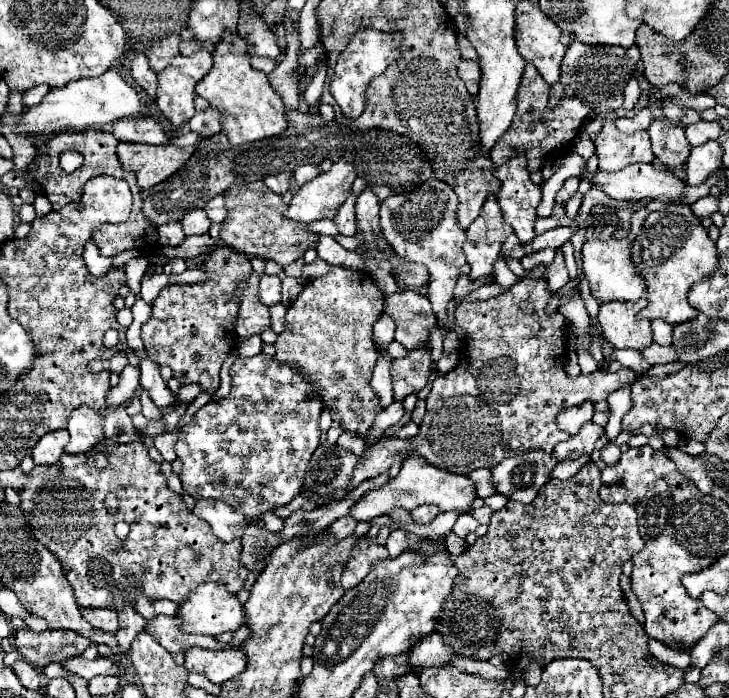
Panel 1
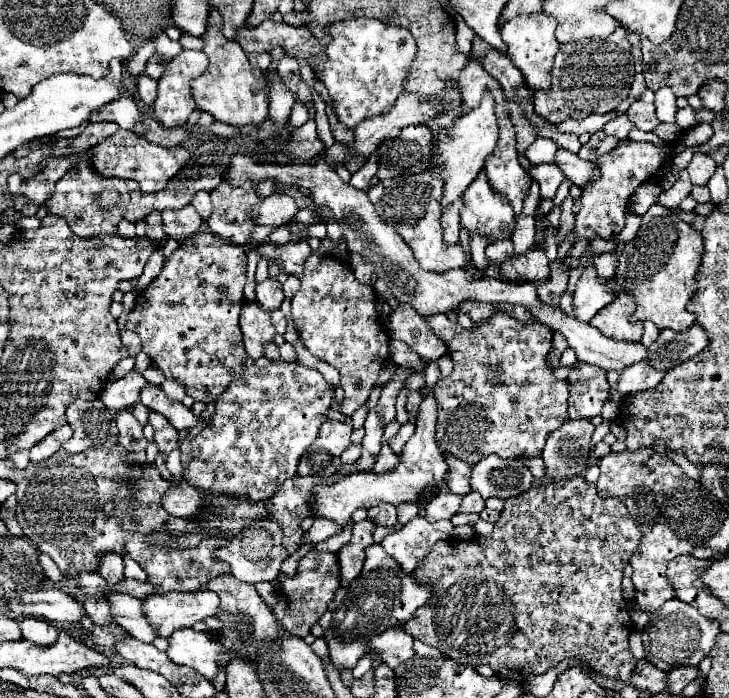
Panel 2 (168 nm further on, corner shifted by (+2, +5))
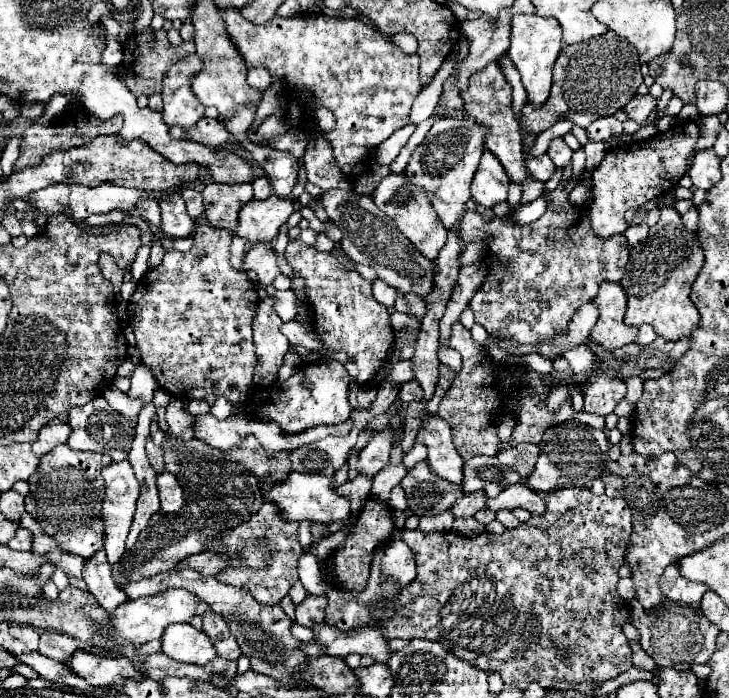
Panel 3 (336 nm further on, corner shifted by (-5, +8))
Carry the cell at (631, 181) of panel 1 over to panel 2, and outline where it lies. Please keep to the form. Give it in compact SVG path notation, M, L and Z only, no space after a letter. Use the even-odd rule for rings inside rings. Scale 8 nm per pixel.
M566 149L556 151L554 165L558 165L558 169L562 169L562 173L578 187L590 181L594 175L598 175L598 169L594 169L590 161L582 161L576 153L570 153Z

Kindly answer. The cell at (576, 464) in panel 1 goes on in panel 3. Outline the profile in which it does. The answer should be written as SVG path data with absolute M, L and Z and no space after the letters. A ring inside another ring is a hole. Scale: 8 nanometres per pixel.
M519 444L515 448L509 448L501 454L497 454L497 458L499 458L499 462L515 468L519 474L523 474L523 478L527 478L535 470L535 462L539 458L539 448L533 444Z

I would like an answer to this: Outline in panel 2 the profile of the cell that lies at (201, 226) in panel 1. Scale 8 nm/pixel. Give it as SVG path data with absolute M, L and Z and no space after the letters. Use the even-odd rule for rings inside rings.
M186 205L182 209L164 209L162 223L166 229L166 237L184 241L200 231L202 217L196 213L196 209L192 205Z

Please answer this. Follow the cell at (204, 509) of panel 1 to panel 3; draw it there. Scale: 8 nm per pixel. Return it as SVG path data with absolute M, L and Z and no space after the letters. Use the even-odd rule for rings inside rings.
M163 472L163 474L157 476L157 490L159 490L161 510L163 512L177 512L177 510L181 510L183 490L181 490L177 478L171 472Z

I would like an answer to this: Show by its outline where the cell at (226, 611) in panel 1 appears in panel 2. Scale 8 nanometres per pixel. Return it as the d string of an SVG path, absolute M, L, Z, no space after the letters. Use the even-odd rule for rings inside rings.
M212 591L154 593L142 601L142 615L158 637L170 637L174 629L192 627L196 621L214 617L218 595Z

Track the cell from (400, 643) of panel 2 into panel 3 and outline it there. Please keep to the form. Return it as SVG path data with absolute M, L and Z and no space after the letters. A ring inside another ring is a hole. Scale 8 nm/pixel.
M325 622L313 626L317 644L323 646L325 654L345 658L349 654L369 654L377 662L387 662L393 656L389 648L389 638L385 638L377 628L359 628L351 632L341 632Z

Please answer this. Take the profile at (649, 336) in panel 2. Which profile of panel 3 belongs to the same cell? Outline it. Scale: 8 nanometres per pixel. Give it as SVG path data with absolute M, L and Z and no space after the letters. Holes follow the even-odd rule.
M643 324L643 326L639 326L639 336L637 336L637 344L643 344L643 346L647 346L647 344L651 344L653 340L657 338L657 332L651 328L651 326L647 326L647 324Z

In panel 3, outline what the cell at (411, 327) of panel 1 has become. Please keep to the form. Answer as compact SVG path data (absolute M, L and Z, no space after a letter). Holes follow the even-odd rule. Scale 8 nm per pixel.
M439 348L439 360L447 366L453 366L455 372L461 370L461 354L453 348Z

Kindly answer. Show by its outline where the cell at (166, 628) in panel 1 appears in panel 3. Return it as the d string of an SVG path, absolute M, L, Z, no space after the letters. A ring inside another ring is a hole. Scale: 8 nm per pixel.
M99 550L97 554L93 554L87 560L87 564L83 568L83 580L87 582L89 592L97 598L97 602L107 612L117 610L117 606L121 606L129 600L127 594L121 588L117 588L117 584L113 582L111 566L105 558L105 550Z

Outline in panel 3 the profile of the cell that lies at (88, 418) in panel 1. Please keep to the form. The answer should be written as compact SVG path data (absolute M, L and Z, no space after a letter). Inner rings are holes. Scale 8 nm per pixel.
M103 396L93 398L85 406L77 406L73 410L69 410L69 426L73 428L73 432L67 440L67 444L73 450L105 452L105 454L111 450L123 450L123 452L131 450L131 442L133 442L133 434L135 434L133 422L127 420L123 414L115 412Z

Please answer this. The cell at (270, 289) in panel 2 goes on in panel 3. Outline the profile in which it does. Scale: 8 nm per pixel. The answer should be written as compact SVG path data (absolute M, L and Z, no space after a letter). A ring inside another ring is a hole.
M289 288L289 290L277 290L273 294L273 310L283 318L283 320L293 320L295 318L295 292Z

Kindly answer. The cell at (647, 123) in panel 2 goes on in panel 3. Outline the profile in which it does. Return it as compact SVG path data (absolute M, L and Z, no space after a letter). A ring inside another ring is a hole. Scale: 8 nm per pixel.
M647 94L647 96L635 96L635 98L629 100L629 104L627 104L623 110L625 110L625 112L629 114L629 118L635 120L637 124L645 124L645 122L649 120L651 112L655 110L655 104L657 104L657 100L655 100L651 94Z

